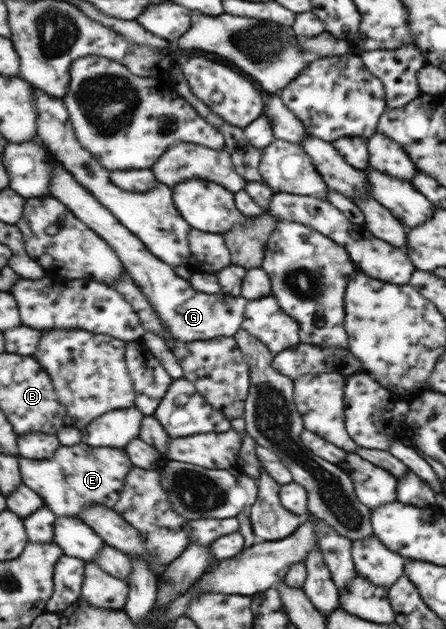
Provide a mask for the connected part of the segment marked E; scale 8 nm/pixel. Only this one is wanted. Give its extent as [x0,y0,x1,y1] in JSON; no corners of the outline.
[18,443,134,518]

